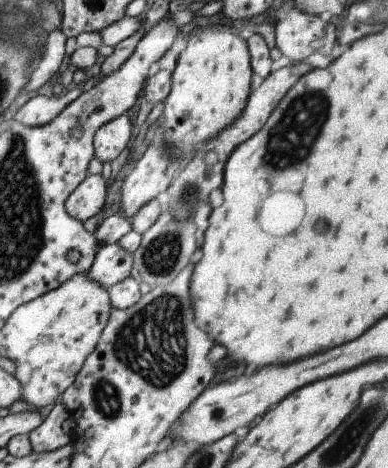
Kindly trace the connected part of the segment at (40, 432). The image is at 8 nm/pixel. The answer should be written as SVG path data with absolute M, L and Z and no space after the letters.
M57 401L43 419L42 424L27 434L31 444L31 452L50 452L70 442L70 436L64 434L60 429L60 424L67 417L64 405Z

